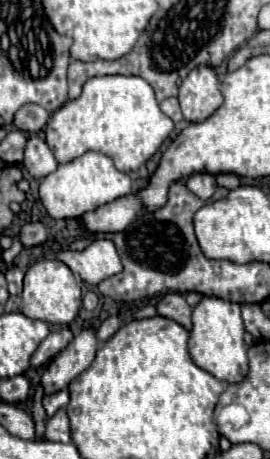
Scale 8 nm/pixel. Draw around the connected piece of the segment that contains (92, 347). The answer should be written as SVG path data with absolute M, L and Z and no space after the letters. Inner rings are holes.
M84 330L80 336L76 336L60 354L52 358L52 362L44 370L40 378L44 394L48 396L68 388L68 384L92 364L96 350L98 340L94 336L94 330Z

